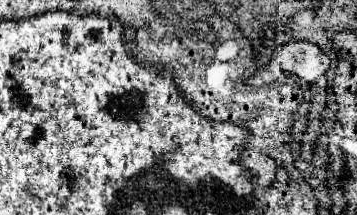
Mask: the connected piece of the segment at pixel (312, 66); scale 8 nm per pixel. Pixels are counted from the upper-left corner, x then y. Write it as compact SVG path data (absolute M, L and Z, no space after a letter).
M292 41L286 43L276 59L258 71L252 79L248 79L250 85L264 85L272 83L276 79L276 73L290 73L298 75L302 81L312 83L320 75L324 75L330 67L330 57L314 43L310 41Z

